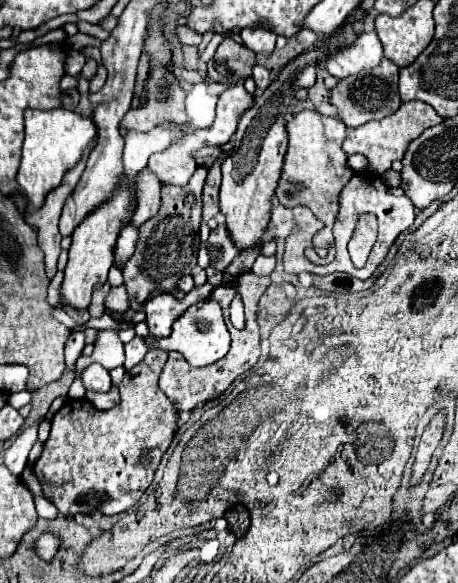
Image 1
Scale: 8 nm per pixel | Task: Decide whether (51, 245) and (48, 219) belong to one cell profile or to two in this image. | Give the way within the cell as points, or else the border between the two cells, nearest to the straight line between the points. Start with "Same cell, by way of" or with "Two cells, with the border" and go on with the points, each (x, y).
Same cell, by way of (47, 232)

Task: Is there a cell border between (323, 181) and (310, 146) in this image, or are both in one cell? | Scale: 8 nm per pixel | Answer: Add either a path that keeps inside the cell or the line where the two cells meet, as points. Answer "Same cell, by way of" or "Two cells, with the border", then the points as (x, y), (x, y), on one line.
Same cell, by way of (315, 164)

